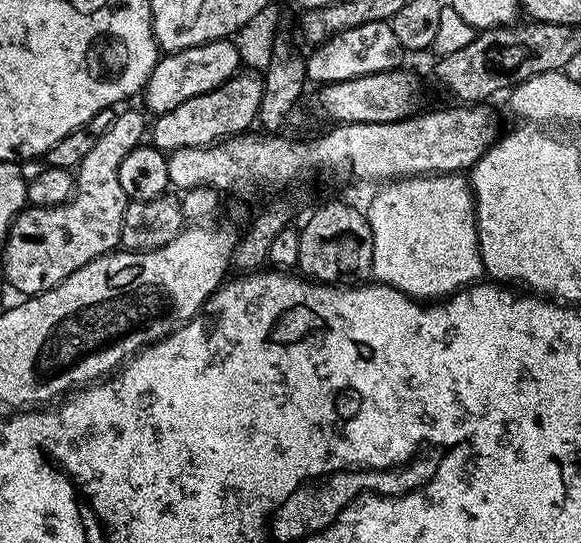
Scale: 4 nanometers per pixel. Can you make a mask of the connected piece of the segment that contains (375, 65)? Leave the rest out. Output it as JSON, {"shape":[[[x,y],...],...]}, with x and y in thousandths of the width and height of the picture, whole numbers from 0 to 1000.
{"shape":[[[654,37],[633,39],[632,44],[613,46],[611,52],[570,64],[559,79],[542,85],[534,98],[535,101],[525,103],[527,144],[540,157],[599,149],[637,134],[682,131],[694,122],[695,107],[688,76],[682,76],[682,61],[675,61],[670,41]]]}

